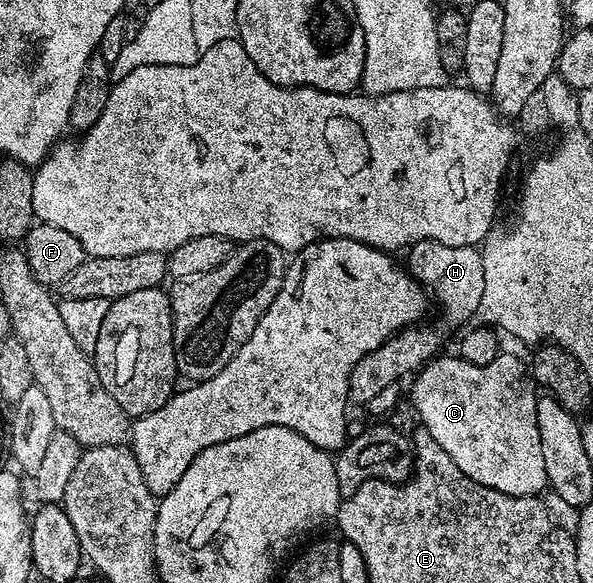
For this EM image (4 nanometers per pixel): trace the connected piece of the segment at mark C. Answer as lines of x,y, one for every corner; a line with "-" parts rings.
501,352
489,364
469,364
464,358
436,356
414,375
411,402
419,413
422,429
437,440
437,444
477,484
505,492
509,496
529,498
548,489
545,462
541,457
541,432
537,428
537,386
529,377
525,362
507,352

